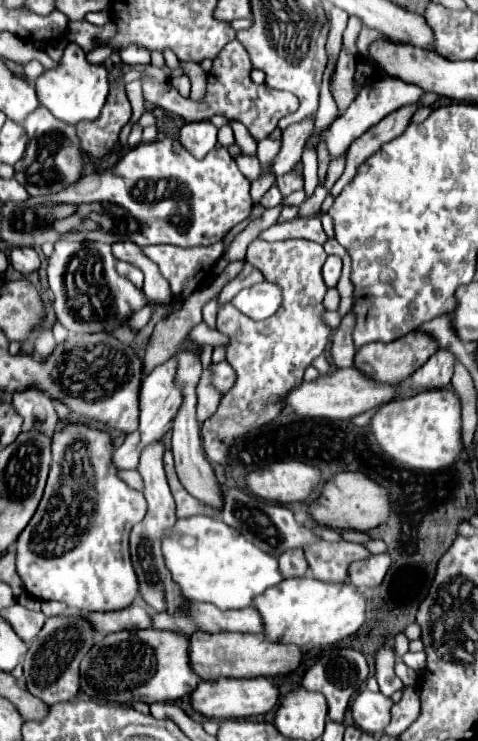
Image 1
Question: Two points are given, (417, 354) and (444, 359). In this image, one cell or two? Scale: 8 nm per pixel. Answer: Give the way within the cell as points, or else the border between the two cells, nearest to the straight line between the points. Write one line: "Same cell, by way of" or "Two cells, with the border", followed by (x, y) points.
Two cells, with the border (405, 384), (408, 378), (418, 368), (424, 366), (430, 359), (430, 356), (433, 356), (439, 349)

